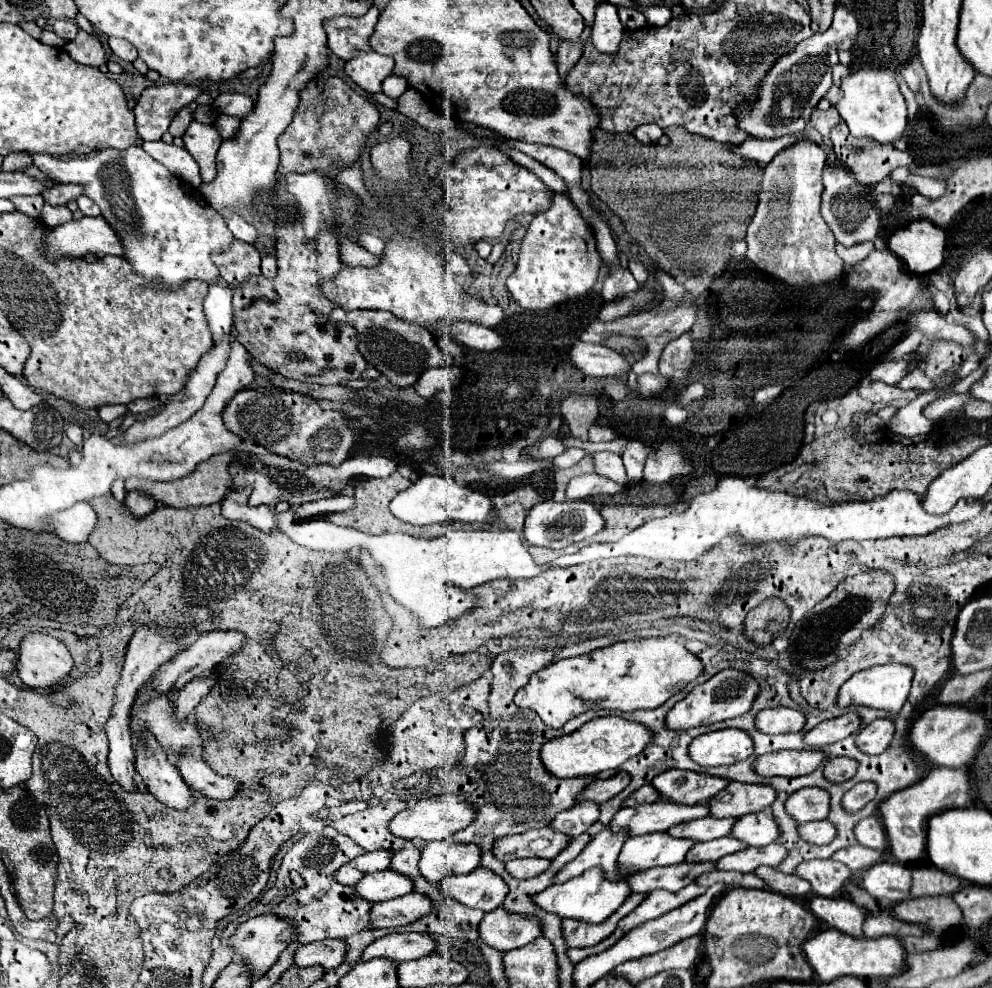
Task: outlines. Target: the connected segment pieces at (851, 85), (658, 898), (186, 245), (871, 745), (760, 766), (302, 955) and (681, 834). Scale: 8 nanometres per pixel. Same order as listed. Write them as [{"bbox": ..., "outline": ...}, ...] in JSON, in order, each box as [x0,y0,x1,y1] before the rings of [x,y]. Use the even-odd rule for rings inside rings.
[{"bbox":[836,68,906,142],"outline":[[[860,68],[850,76],[842,78],[842,98],[836,108],[842,120],[848,124],[852,136],[874,138],[876,142],[894,142],[906,128],[906,102],[898,86],[898,74],[888,68]]]},{"bbox":[568,882,708,964],"outline":[[[692,882],[692,884],[688,884],[686,888],[682,888],[680,892],[674,892],[674,894],[672,892],[650,892],[648,898],[634,912],[630,912],[626,918],[620,920],[620,924],[612,932],[612,936],[608,936],[606,940],[602,940],[600,944],[592,946],[592,948],[570,948],[568,956],[572,958],[574,964],[578,964],[580,960],[584,960],[584,958],[588,958],[592,954],[600,954],[600,952],[608,950],[612,944],[616,944],[632,928],[636,928],[636,926],[640,926],[640,924],[644,924],[648,920],[654,920],[654,918],[658,918],[658,916],[662,916],[662,914],[690,902],[690,900],[694,900],[696,896],[704,894],[706,890],[708,888]]]},{"bbox":[34,146,234,288],"outline":[[[130,146],[126,150],[102,150],[92,156],[84,158],[72,158],[72,160],[60,160],[50,154],[34,154],[34,166],[44,172],[48,178],[56,182],[72,182],[72,184],[82,184],[84,186],[84,196],[94,200],[102,216],[108,220],[108,224],[118,232],[124,250],[126,250],[126,260],[132,264],[136,272],[140,272],[146,280],[146,284],[156,282],[164,288],[174,288],[180,286],[186,280],[204,280],[208,284],[216,282],[220,278],[216,266],[210,260],[212,252],[226,250],[228,244],[232,244],[234,236],[226,228],[224,220],[204,204],[204,196],[180,178],[176,178],[166,166],[156,162],[150,154],[146,154],[140,146]]]},{"bbox":[856,718,894,754],"outline":[[[878,718],[870,724],[866,724],[856,734],[856,744],[866,754],[882,754],[894,736],[894,722],[888,718]]]},{"bbox":[754,750,826,776],"outline":[[[780,750],[758,756],[754,770],[760,776],[806,776],[826,762],[824,752],[816,750]]]},{"bbox":[294,940,346,970],"outline":[[[320,940],[312,944],[304,944],[294,954],[296,966],[314,966],[320,964],[326,970],[336,968],[340,962],[344,962],[346,956],[346,942],[344,940]]]},{"bbox":[668,816,736,842],"outline":[[[706,816],[706,818],[698,818],[698,820],[678,824],[678,826],[670,828],[668,834],[678,836],[678,838],[692,838],[696,842],[706,842],[706,840],[716,840],[716,838],[728,836],[734,822],[736,820],[732,820],[732,818]]]}]

